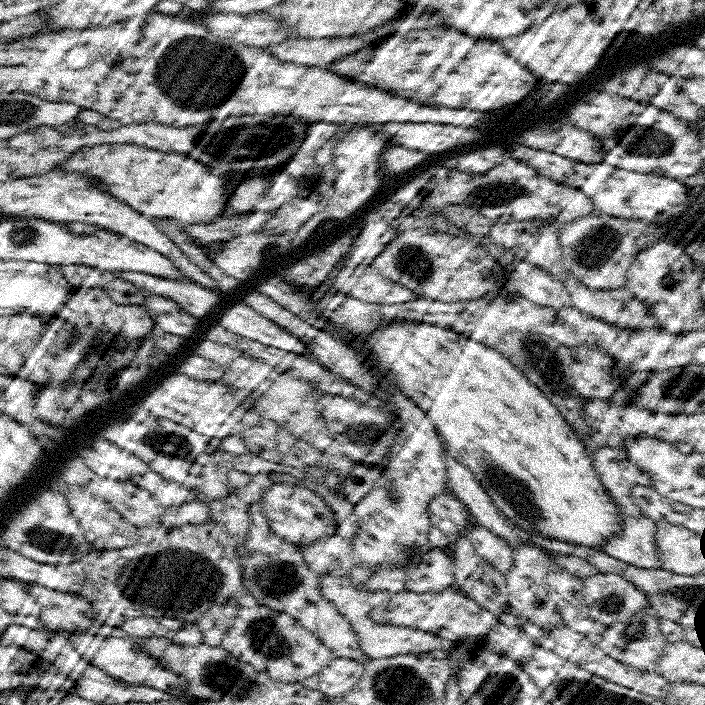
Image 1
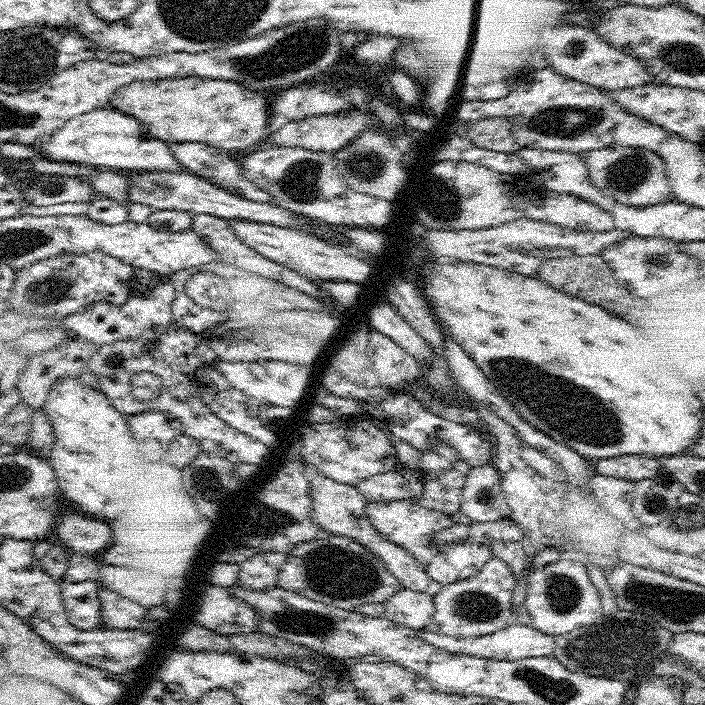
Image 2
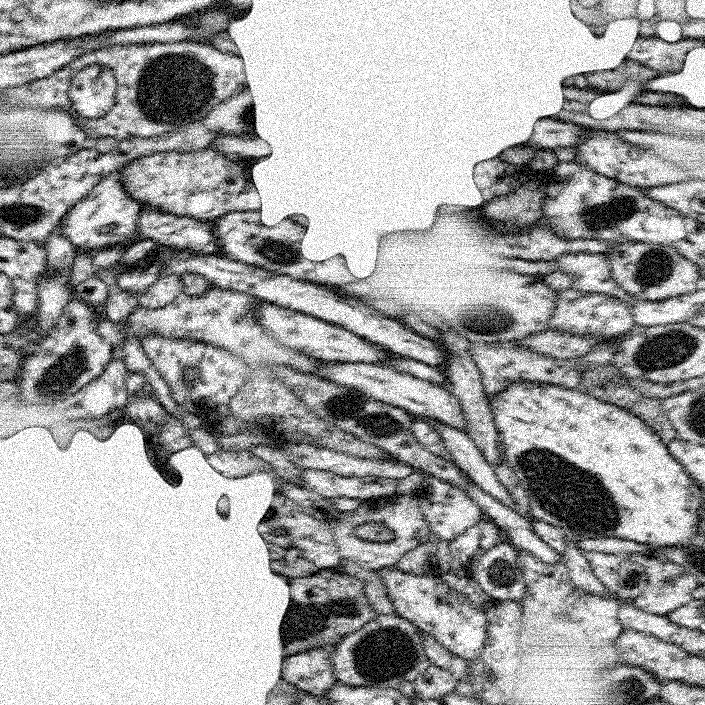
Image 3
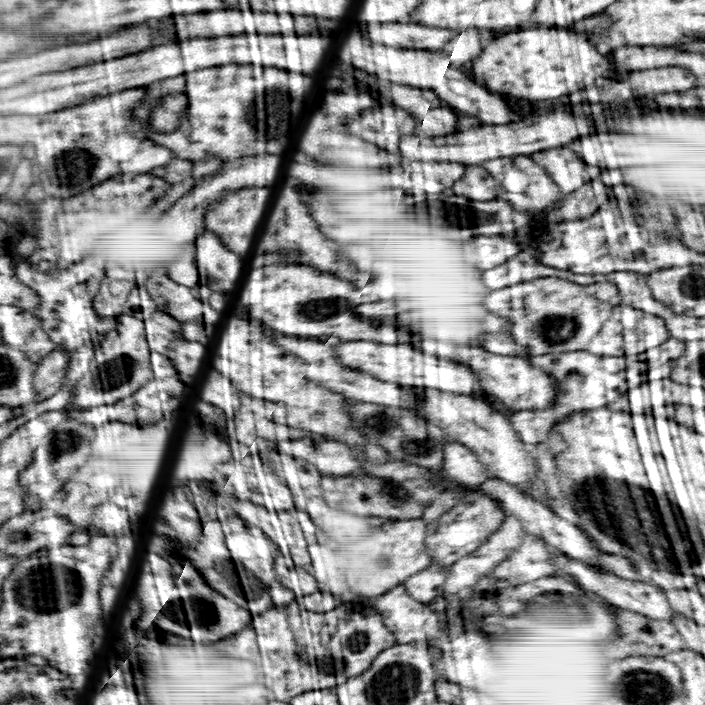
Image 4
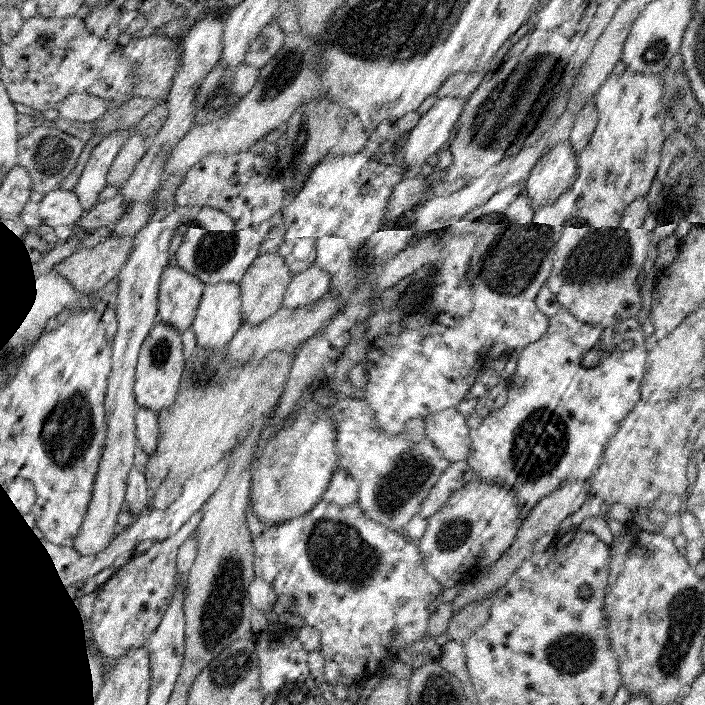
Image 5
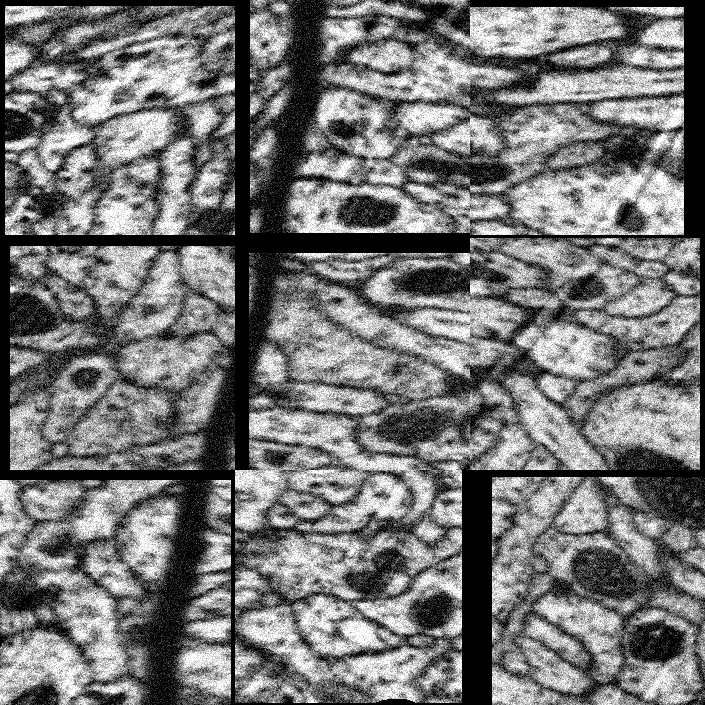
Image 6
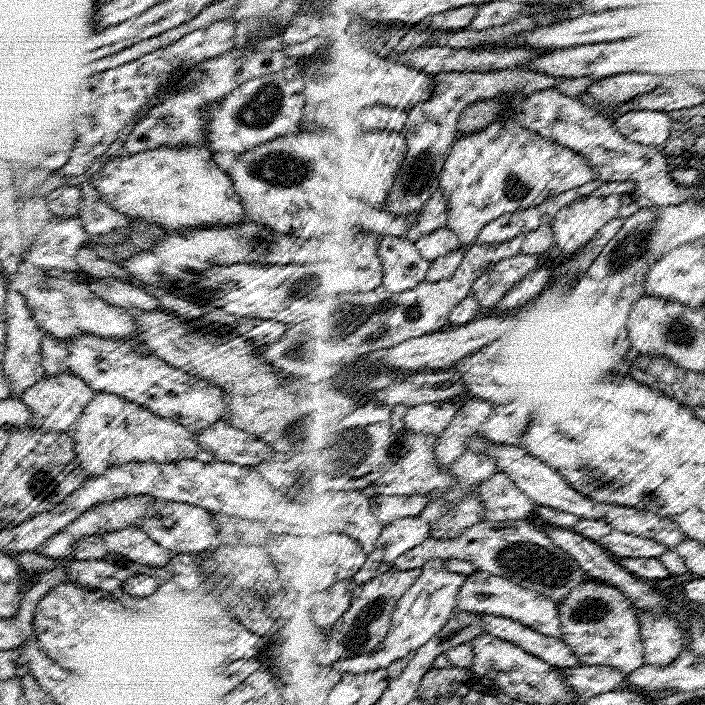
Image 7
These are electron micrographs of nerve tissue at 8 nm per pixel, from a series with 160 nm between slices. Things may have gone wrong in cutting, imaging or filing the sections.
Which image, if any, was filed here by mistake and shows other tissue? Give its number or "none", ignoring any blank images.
5

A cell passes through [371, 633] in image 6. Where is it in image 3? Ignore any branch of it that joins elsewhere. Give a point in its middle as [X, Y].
[313, 671]

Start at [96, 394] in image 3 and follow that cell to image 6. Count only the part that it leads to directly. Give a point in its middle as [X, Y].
[200, 313]

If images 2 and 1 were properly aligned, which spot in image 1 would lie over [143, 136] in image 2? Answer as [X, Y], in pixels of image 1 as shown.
[122, 195]

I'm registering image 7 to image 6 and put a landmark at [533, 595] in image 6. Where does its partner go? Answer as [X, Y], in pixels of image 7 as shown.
[456, 591]

